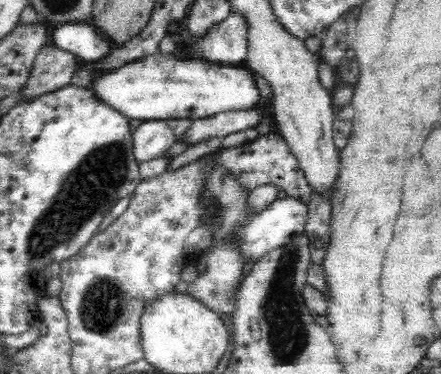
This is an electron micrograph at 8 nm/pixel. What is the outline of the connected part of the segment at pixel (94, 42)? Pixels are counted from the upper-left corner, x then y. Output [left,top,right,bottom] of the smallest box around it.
[50,23,112,61]

